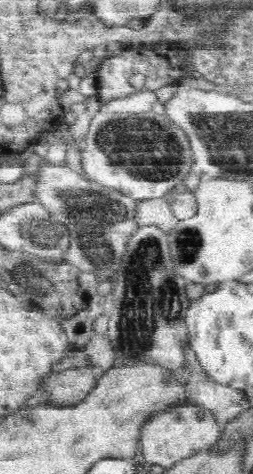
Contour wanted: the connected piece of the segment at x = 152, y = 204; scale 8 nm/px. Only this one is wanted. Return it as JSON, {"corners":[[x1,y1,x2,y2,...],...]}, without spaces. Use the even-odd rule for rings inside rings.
{"corners":[[166,197,150,199,144,204,140,202,137,205,136,215,138,224,156,225,164,233,169,233,180,222,166,201]]}

